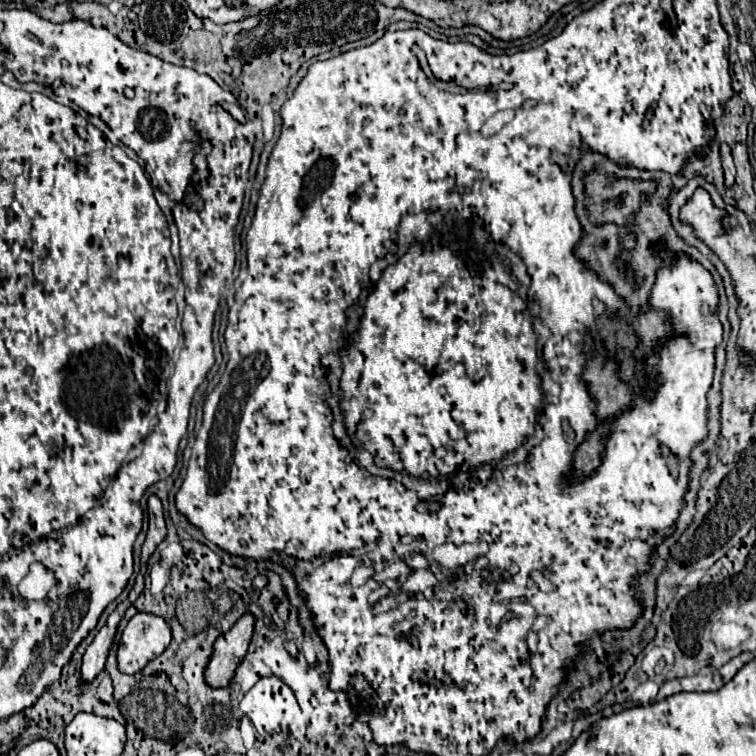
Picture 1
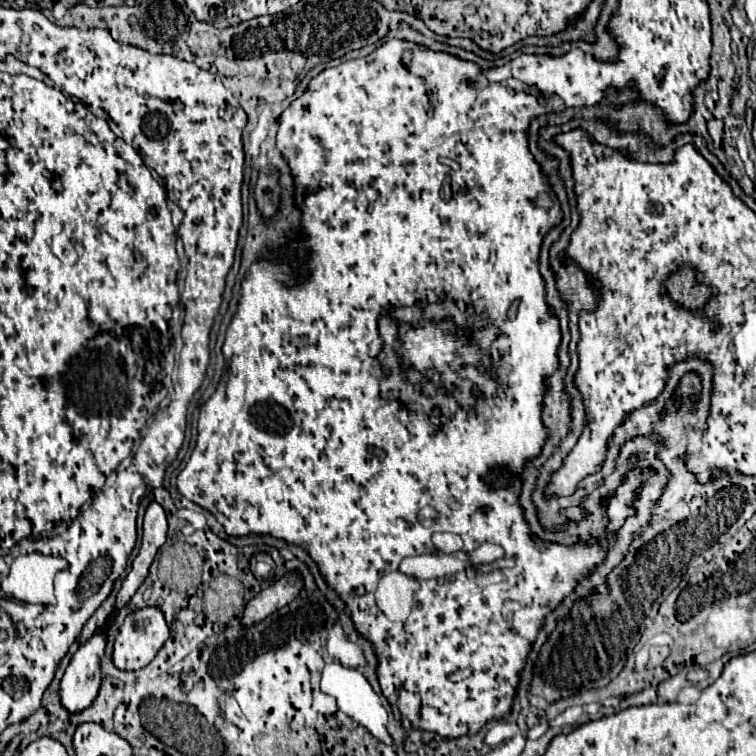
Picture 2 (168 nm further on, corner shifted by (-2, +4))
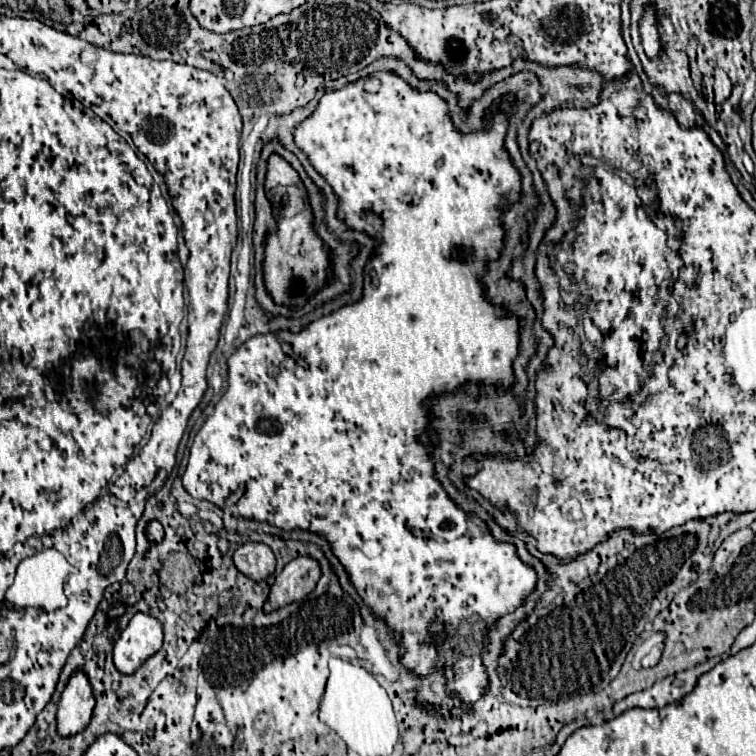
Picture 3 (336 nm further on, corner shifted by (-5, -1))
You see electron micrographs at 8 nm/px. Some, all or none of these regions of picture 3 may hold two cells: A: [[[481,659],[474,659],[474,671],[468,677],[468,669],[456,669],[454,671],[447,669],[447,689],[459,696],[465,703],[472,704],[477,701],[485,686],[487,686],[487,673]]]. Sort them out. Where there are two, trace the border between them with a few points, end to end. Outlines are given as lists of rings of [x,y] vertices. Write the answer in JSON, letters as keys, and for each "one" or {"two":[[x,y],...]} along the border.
{"A":"one"}

